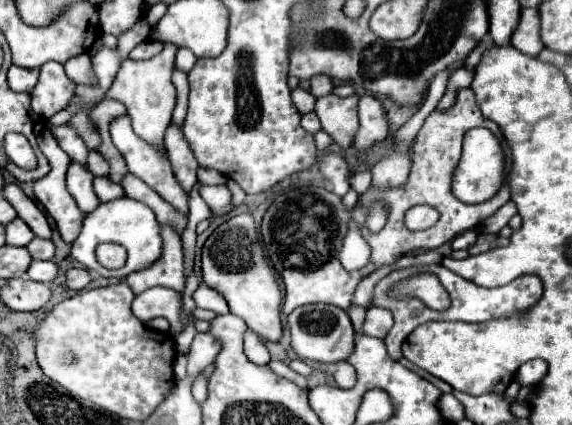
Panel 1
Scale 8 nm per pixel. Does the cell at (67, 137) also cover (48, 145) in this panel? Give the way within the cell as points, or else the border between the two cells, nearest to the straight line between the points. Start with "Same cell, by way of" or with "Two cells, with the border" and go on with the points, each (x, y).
Two cells, with the border (49, 127), (50, 131), (53, 133), (53, 136), (55, 137), (55, 140), (57, 140), (57, 142), (59, 143), (59, 146), (69, 155), (70, 161)

